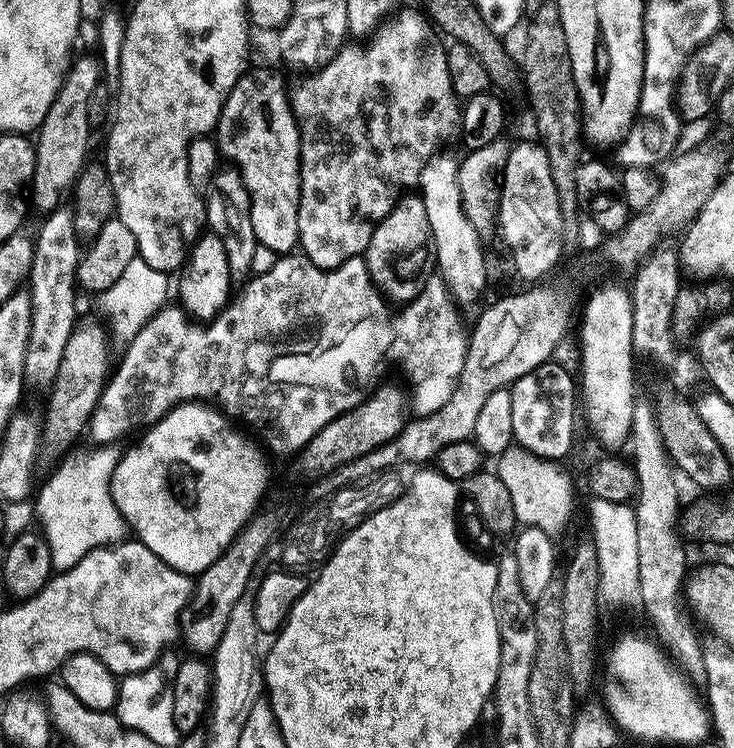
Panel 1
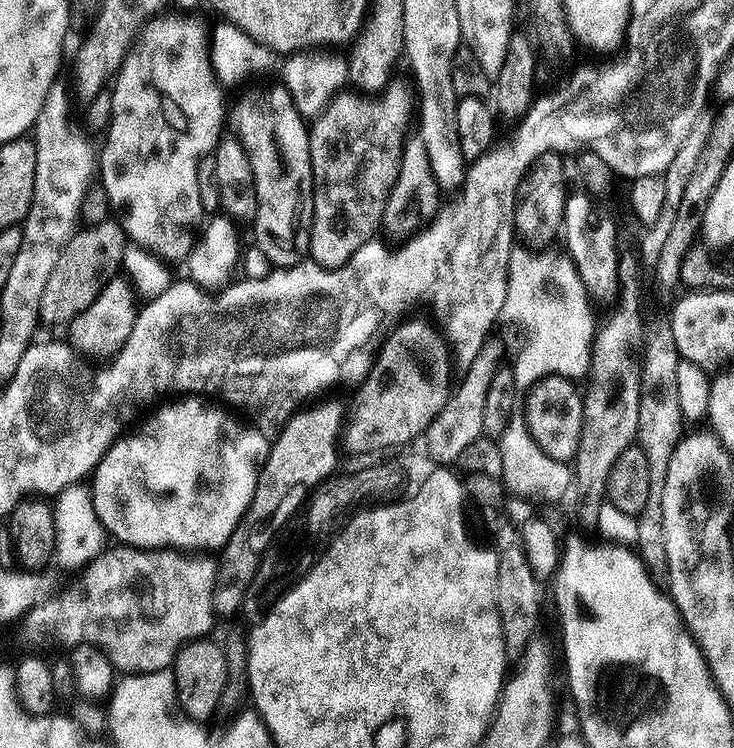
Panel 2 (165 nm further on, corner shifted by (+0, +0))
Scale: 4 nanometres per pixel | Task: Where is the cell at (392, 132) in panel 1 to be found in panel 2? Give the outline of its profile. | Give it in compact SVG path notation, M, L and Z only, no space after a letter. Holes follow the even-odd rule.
M399 78L393 79L375 98L359 91L341 90L308 129L312 167L311 263L323 268L341 268L357 250L381 231L390 190L398 178L400 155L409 135L408 115L414 112L414 92Z

